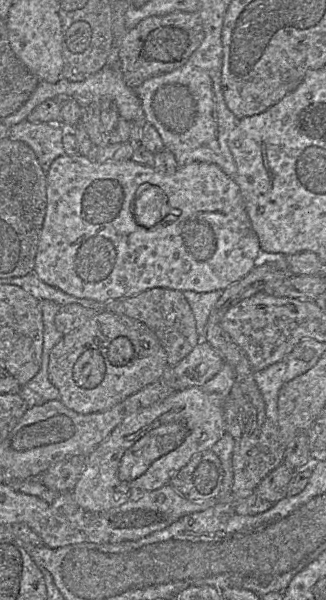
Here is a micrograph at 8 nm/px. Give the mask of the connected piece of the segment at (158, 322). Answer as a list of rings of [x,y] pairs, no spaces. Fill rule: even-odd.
[[[155,287],[128,298],[114,299],[103,304],[103,310],[137,319],[154,331],[166,351],[169,366],[177,365],[203,340],[197,333],[191,307],[180,290]]]

